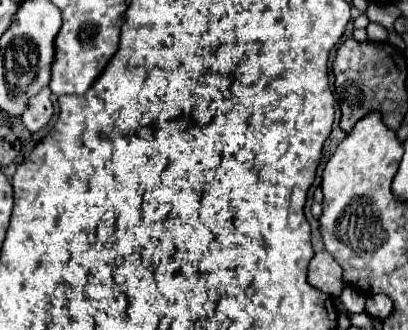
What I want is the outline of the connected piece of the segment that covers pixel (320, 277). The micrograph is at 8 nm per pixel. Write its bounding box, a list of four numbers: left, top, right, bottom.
[308,251,344,297]

